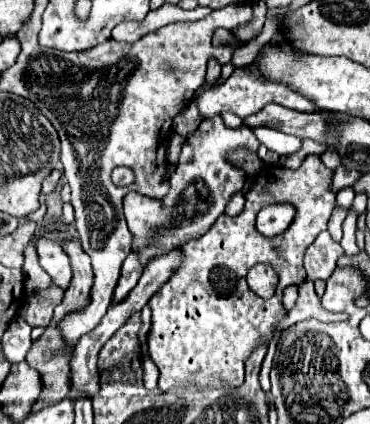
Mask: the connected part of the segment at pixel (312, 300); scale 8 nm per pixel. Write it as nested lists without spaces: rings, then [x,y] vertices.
[[[307,279],[299,285],[297,304],[295,304],[295,306],[291,308],[291,312],[275,326],[275,332],[283,332],[283,330],[289,328],[291,324],[301,322],[301,320],[305,320],[305,318],[317,318],[319,321],[329,323],[329,320],[333,320],[333,314],[339,313],[329,312],[321,306],[319,297],[314,289],[314,282]]]

